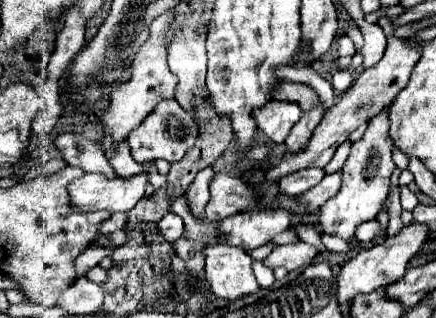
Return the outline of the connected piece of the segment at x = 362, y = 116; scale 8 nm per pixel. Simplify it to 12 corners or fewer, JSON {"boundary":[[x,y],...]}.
{"boundary":[[387,38],[376,66],[364,70],[324,114],[300,152],[286,152],[266,180],[324,168],[360,124],[386,110],[408,84],[420,46]]}

